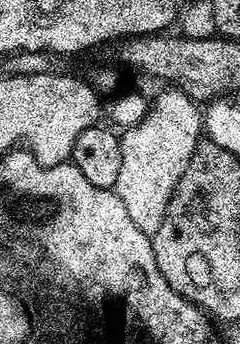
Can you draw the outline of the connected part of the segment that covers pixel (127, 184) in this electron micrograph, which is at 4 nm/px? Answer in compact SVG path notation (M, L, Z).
M164 88L164 91L152 102L152 107L143 111L142 117L137 122L140 130L135 130L133 126L127 127L120 134L120 147L122 148L122 168L118 168L118 180L114 191L126 206L129 216L134 224L140 226L144 231L151 231L159 227L160 221L164 219L164 214L168 210L168 201L172 198L172 193L176 191L176 185L184 171L194 148L194 141L198 134L198 106L193 99L189 98L183 90L175 88Z

